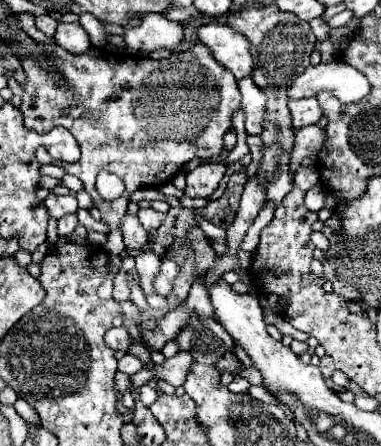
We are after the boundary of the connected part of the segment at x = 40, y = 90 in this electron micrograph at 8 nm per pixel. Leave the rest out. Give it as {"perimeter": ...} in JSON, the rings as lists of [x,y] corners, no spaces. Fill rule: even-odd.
{"perimeter":[[[194,44],[192,48],[174,52],[162,60],[152,60],[144,56],[136,58],[132,54],[112,54],[102,48],[90,48],[84,54],[70,54],[60,46],[44,48],[46,54],[66,76],[70,90],[56,88],[42,66],[34,64],[32,60],[24,60],[26,82],[22,84],[24,94],[20,104],[24,124],[38,134],[46,134],[54,126],[64,126],[78,140],[82,158],[74,164],[68,164],[62,160],[54,160],[50,154],[46,154],[46,150],[38,150],[36,160],[40,164],[58,164],[68,174],[74,174],[84,182],[86,192],[92,196],[96,208],[102,212],[102,220],[110,228],[104,250],[108,254],[120,254],[124,250],[124,242],[120,236],[120,216],[124,216],[126,212],[128,196],[144,186],[166,184],[168,178],[172,178],[186,162],[194,158],[212,158],[224,150],[224,134],[232,130],[232,114],[240,110],[240,92],[236,86],[236,78],[232,76],[232,72],[228,72],[228,68],[218,64],[208,52],[208,48],[204,48],[202,44]],[[100,170],[108,170],[124,180],[126,192],[120,198],[110,202],[96,194],[94,178]]]}

